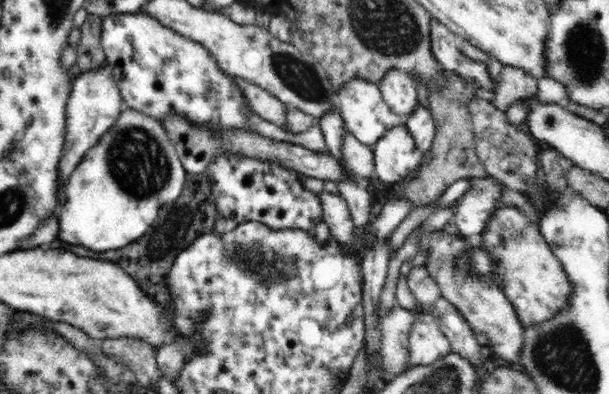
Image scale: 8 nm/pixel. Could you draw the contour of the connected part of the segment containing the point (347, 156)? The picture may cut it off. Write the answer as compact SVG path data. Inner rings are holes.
M346 133L341 146L345 166L358 178L369 179L374 172L373 147L362 144L352 133Z

